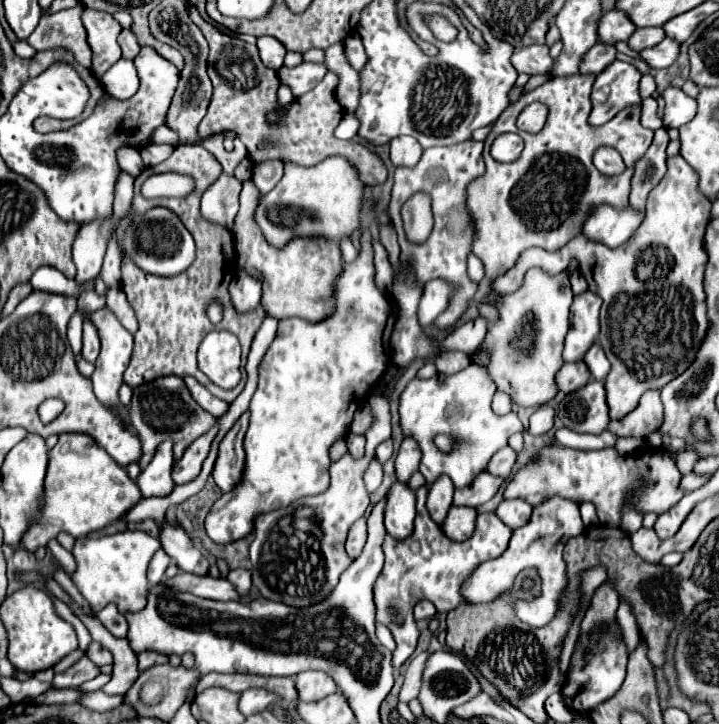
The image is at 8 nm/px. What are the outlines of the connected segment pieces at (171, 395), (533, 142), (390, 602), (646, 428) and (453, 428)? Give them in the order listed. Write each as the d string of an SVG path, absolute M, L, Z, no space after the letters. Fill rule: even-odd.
M173 375L159 377L157 381L151 381L151 383L145 383L137 389L133 389L133 399L129 405L129 419L141 439L141 451L143 451L143 455L139 459L141 471L151 463L157 447L163 441L173 441L173 459L177 461L177 459L181 459L185 449L197 437L201 437L201 433L205 433L205 429L209 429L209 425L213 425L213 421L215 421L211 417L211 413L205 413L205 409L201 409L193 401L183 379L173 377Z
M593 75L551 77L535 91L511 103L487 135L483 147L487 171L483 177L477 177L467 185L465 199L475 229L471 253L477 255L485 265L485 277L478 283L479 289L474 298L483 298L485 294L490 293L495 277L511 269L513 261L517 261L521 251L529 247L559 251L575 235L579 235L581 225L599 205L611 205L615 209L625 209L629 205L627 199L631 167L637 157L643 157L645 149L649 147L649 141L653 141L653 131L645 129L639 123L641 105L627 105L609 123L601 127L591 127L587 123L587 117L591 113L591 87ZM533 101L539 101L549 109L545 127L535 135L519 131L515 125L515 119L521 109L525 109L525 105ZM505 131L519 133L525 141L523 153L511 163L499 163L489 153L493 139ZM599 147L613 147L623 157L627 169L621 175L599 173L591 161L593 151Z
M427 487L417 489L415 529L407 539L395 541L391 535L385 535L383 541L385 563L373 585L377 621L389 627L397 643L397 649L393 651L395 667L401 667L411 657L419 639L419 629L413 619L415 603L422 599L430 600L439 613L448 613L465 603L465 597L461 595L463 583L471 577L471 573L479 567L479 563L499 557L507 549L507 543L513 533L495 513L481 513L477 519L477 529L469 539L461 543L451 541L449 537L441 535L441 527L429 517L425 509L425 497Z
M649 391L639 399L639 405L633 409L633 413L625 415L623 419L609 421L607 431L615 433L617 437L647 439L647 435L657 431L661 423L663 423L663 403L659 399L659 391Z
M471 363L469 367L465 367L463 371L459 371L455 375L435 375L435 377L425 379L425 381L423 379L413 379L403 389L403 393L399 395L399 425L401 425L403 437L415 439L419 449L421 449L419 471L423 473L427 483L433 483L441 473L445 473L445 475L451 477L455 487L469 485L469 481L473 481L473 477L477 477L481 471L485 471L485 465L489 463L493 453L503 449L507 445L507 439L513 433L523 429L523 425L521 425L521 421L519 421L519 417L515 413L499 417L499 415L495 415L491 411L493 393L495 393L493 381L489 381L489 375L485 373L485 369L475 365L475 363ZM437 433L451 433L451 435L459 437L459 447L455 451L451 451L451 453L441 453L433 445L433 437Z

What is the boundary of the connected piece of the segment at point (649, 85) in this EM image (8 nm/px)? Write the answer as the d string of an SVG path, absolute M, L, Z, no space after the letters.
M642 75L639 83L639 97L641 97L641 99L647 99L647 97L651 97L651 93L656 91L656 87L655 80L651 75Z

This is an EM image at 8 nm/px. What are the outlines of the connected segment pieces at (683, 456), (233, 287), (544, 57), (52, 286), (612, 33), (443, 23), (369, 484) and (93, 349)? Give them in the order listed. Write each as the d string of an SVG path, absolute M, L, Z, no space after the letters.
M687 449L687 451L683 451L683 453L677 453L677 457L675 457L677 469L679 469L683 475L693 469L695 461L697 461L697 455L695 455L691 449Z
M237 271L229 283L229 295L237 313L249 313L259 305L261 285L257 285L257 281L253 281L245 271Z
M531 45L521 51L515 51L511 63L517 69L517 73L527 73L527 75L549 73L553 67L553 59L549 57L547 45Z
M41 267L33 277L31 277L31 285L33 289L41 289L41 291L51 291L51 293L71 293L71 295L81 295L87 289L93 289L91 285L85 287L77 287L77 283L73 279L65 279L59 271L55 271L53 267Z
M613 9L601 17L597 35L599 35L599 43L615 45L619 41L627 41L633 31L635 25L629 21L629 17L625 17L625 13L615 13Z
M429 15L425 17L425 25L431 29L431 33L439 41L453 41L455 39L455 27L441 15Z
M371 459L369 467L365 471L365 487L367 487L367 491L373 493L381 485L381 479L383 479L383 465L377 459Z
M85 321L83 325L83 351L81 351L81 357L89 363L95 363L97 355L99 355L99 337L97 337L97 331L93 329L93 325L89 321Z

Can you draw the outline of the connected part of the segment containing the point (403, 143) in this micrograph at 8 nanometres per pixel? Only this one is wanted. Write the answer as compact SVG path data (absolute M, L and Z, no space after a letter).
M407 135L395 137L391 143L391 161L395 167L413 167L421 157L421 145Z

